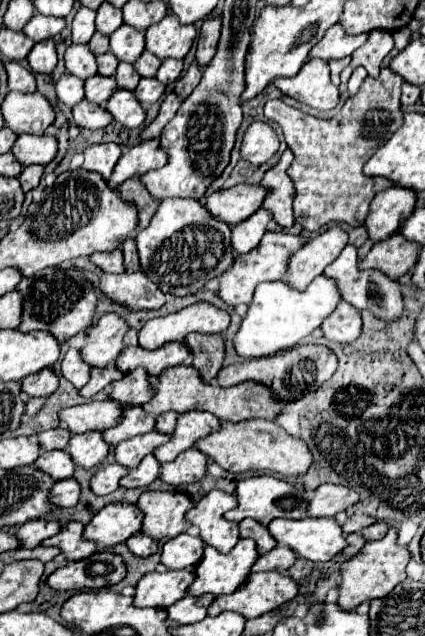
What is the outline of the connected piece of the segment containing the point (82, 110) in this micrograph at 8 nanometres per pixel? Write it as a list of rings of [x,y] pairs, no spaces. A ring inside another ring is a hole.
[[[82,100],[80,104],[76,104],[72,108],[72,116],[74,116],[74,124],[80,128],[88,128],[88,130],[98,130],[110,124],[112,116],[98,104],[92,104],[88,100]]]

